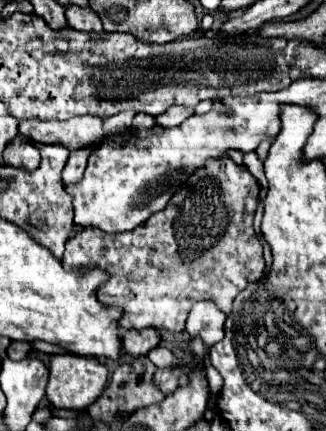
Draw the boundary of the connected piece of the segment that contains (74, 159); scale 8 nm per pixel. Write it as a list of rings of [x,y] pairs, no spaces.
[[[82,148],[82,150],[76,150],[76,152],[70,152],[70,158],[68,158],[68,164],[62,172],[62,180],[64,184],[70,184],[70,182],[78,182],[86,170],[86,164],[88,164],[88,158],[90,158],[92,150],[90,148]]]

